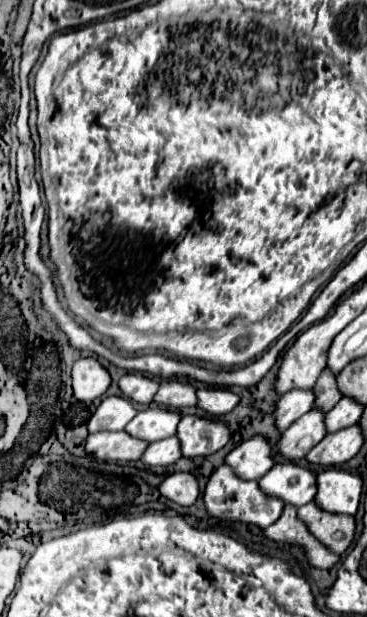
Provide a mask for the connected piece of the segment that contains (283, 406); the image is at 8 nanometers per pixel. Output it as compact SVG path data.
M293 388L291 392L283 394L281 400L277 402L277 426L279 430L287 430L291 426L291 422L295 422L297 418L301 418L305 412L309 412L313 408L313 392L311 388L303 390L303 388Z

